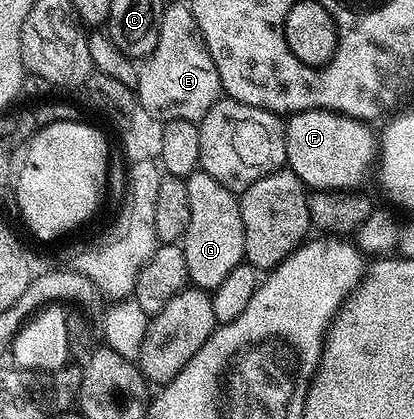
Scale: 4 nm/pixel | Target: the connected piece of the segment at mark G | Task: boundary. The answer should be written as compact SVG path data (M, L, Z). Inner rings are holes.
M196 171L184 178L191 203L191 219L183 238L189 280L196 288L215 291L235 267L245 261L243 215L238 194L232 193L211 175Z

